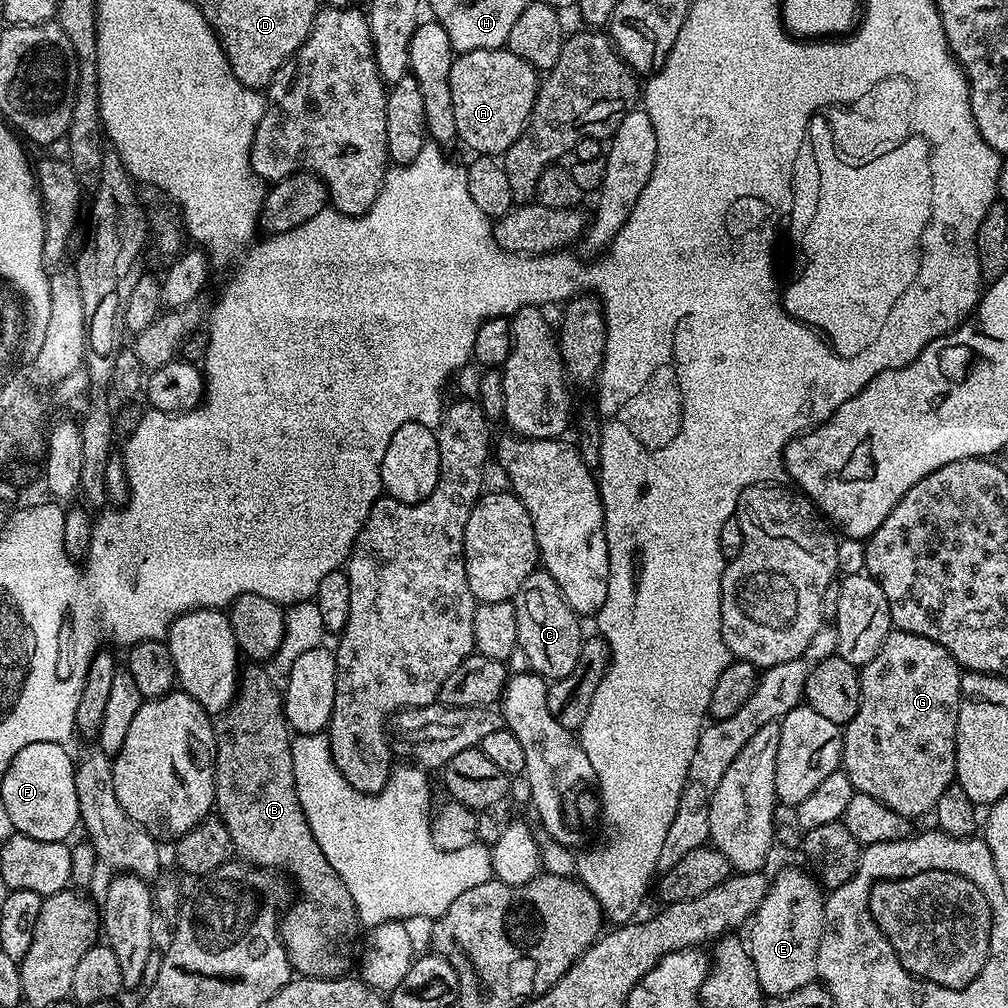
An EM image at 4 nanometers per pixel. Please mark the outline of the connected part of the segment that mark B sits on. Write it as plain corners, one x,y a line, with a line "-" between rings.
248,666
241,671
238,677
238,691
236,699
219,713
218,719
215,721
216,730
216,803
215,811
218,813
218,819
226,826
226,830
230,830
230,838
235,855
239,857
245,864
254,864
258,868
267,868
269,870
279,870
281,873
290,875
291,883
300,891
300,897
291,901
290,907
285,911
280,921
280,937
284,943
284,949
288,955
288,960
292,964
293,973
300,976
309,976
310,978
322,978
323,980
337,980
340,976
349,975
348,967
352,964
352,951
356,948
356,939
362,933
362,925
358,918
358,910
354,906
354,898
350,898
350,890
346,890
346,882
342,882
342,878
338,878
338,874
334,870
334,866
330,866
330,862
326,862
326,854
322,854
322,846
318,846
318,842
314,838
314,834
310,830
310,826
306,822
306,814
302,810
302,806
298,802
298,790
294,782
294,758
292,757
292,741
290,729
287,720
284,718
284,701
282,692
279,687
272,685
272,680
263,672
263,667

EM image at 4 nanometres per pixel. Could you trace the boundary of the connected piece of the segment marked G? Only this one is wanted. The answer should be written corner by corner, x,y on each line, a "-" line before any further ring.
893,630
888,633
886,642
882,642
882,650
870,658
870,662
860,669
860,709
849,724
843,725
844,754
842,770
850,778
853,789
862,794
870,794
870,798
878,798
892,810
909,818
924,816
935,809
938,798
942,798
942,790
949,788
956,778
956,727
958,726
958,710
960,709
960,677
962,669
956,660
938,642
930,642
930,638
922,638
918,634
910,634

